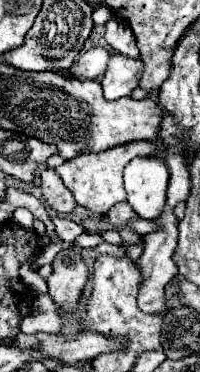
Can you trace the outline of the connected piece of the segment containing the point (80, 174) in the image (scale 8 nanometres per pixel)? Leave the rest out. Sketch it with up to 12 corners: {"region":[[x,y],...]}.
{"region":[[134,140],[56,166],[78,206],[104,216],[126,198],[123,171],[154,156]]}

